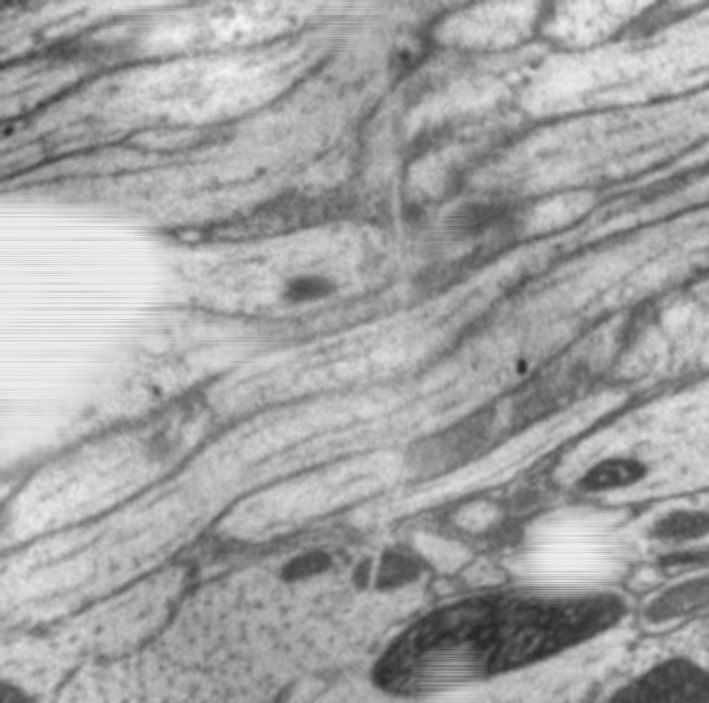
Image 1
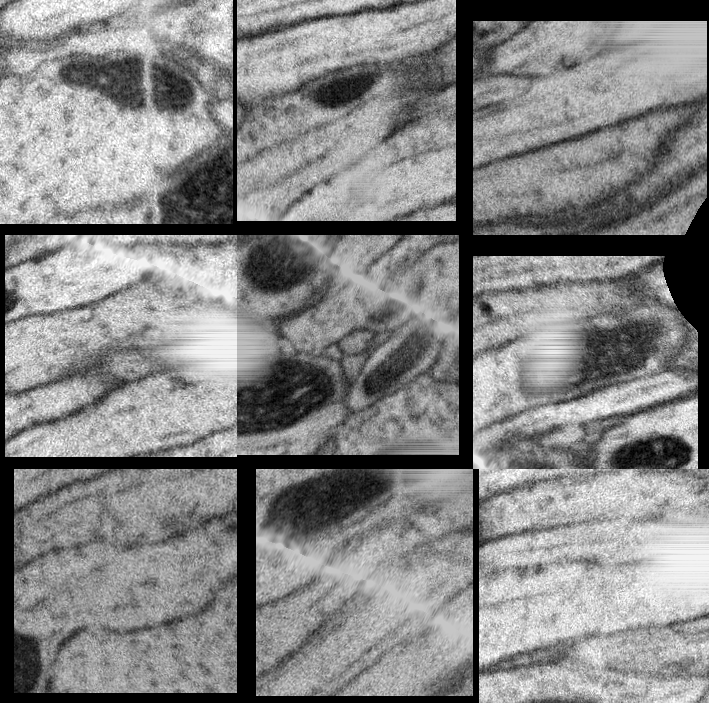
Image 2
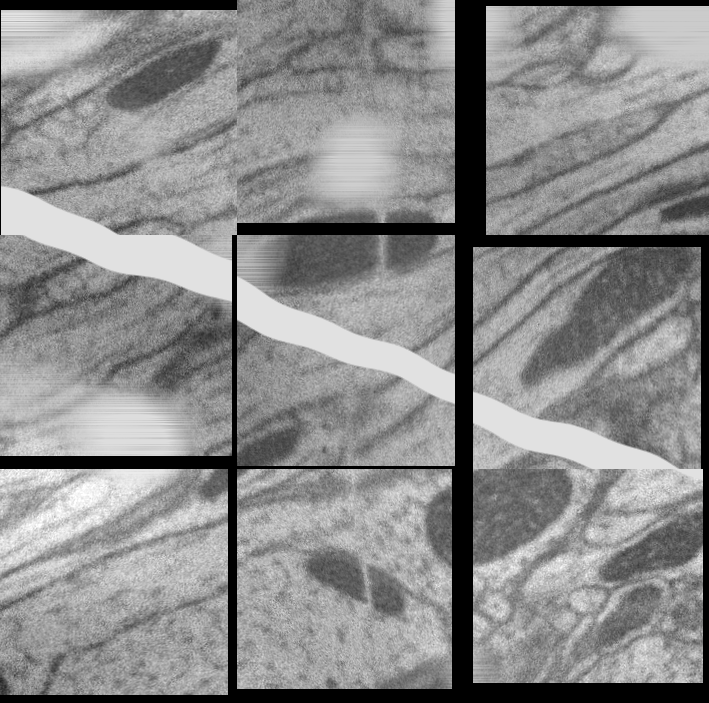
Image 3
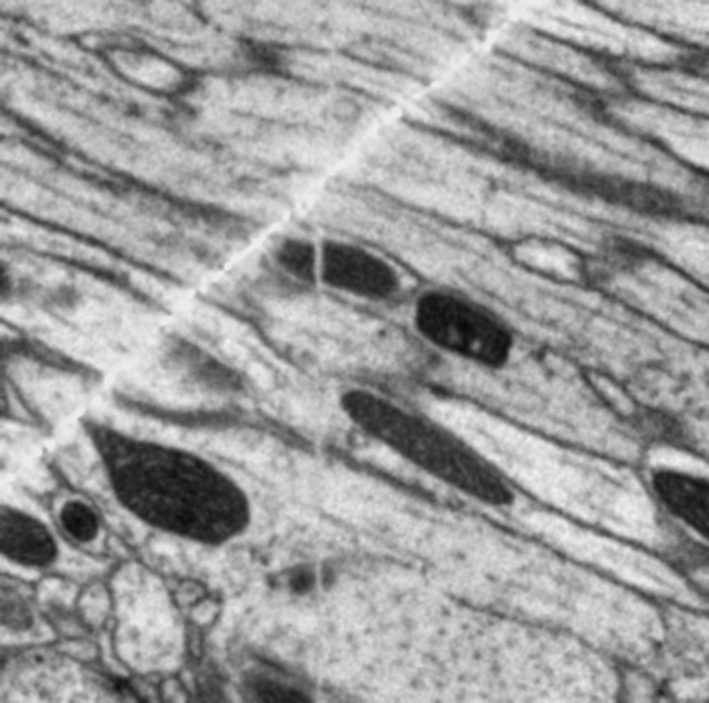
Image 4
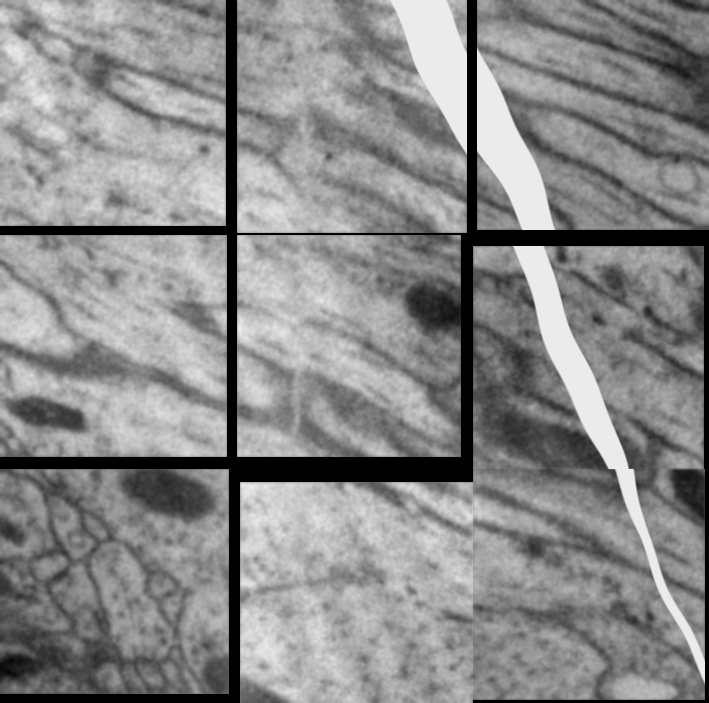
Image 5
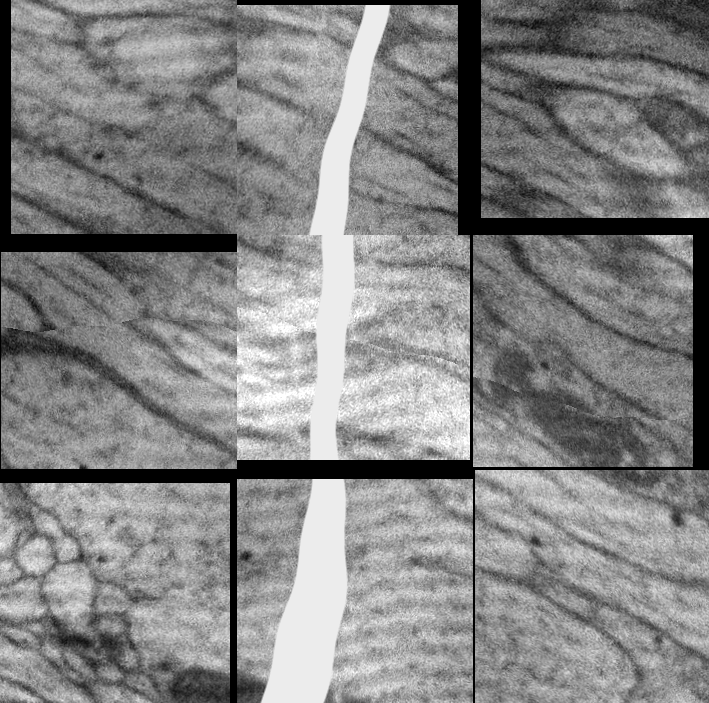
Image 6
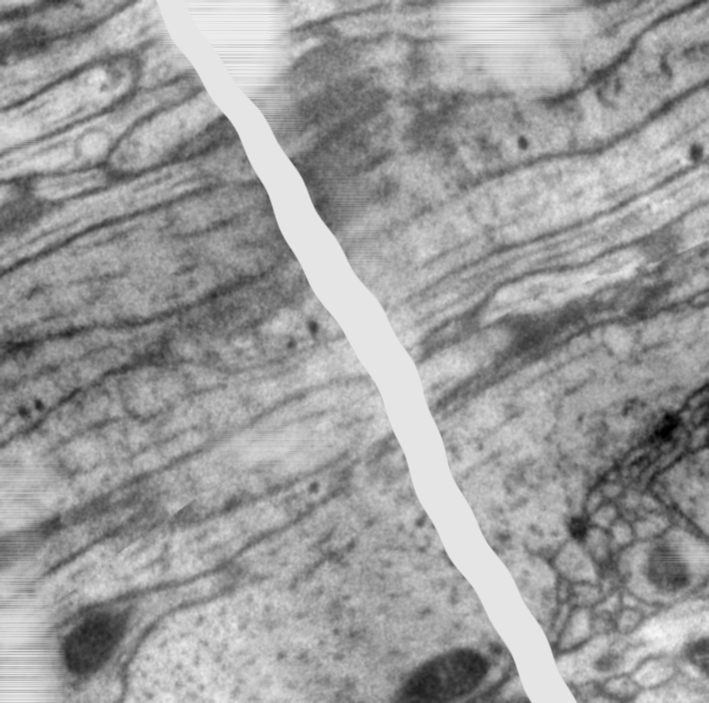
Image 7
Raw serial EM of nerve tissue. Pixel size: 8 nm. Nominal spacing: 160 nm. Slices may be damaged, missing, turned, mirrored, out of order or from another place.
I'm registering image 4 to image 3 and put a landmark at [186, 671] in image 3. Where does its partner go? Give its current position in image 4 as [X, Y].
[512, 683]

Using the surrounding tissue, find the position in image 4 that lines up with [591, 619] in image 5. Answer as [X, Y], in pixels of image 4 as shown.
[592, 626]

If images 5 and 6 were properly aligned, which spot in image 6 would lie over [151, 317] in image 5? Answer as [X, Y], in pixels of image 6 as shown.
[147, 348]

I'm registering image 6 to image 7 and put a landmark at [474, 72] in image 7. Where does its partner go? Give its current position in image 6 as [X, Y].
[245, 83]

